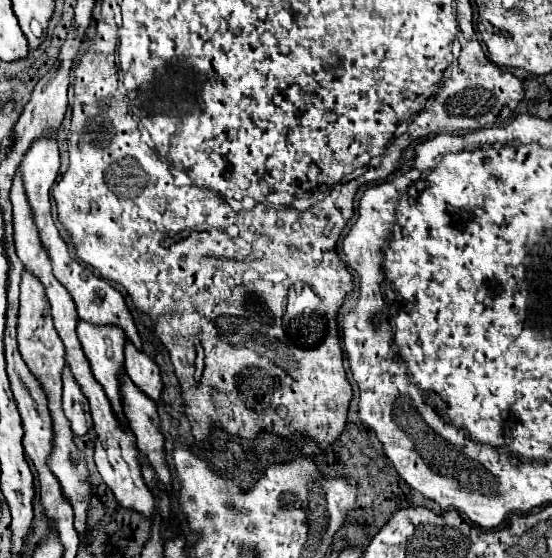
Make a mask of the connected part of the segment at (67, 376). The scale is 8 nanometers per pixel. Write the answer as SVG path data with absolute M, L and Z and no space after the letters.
M68 366L62 372L62 380L64 380L64 394L62 394L64 414L66 414L74 434L84 436L88 432L88 428L92 426L92 416L90 416L90 410L88 410L88 402L82 396L82 390L76 384L74 376L70 374Z

